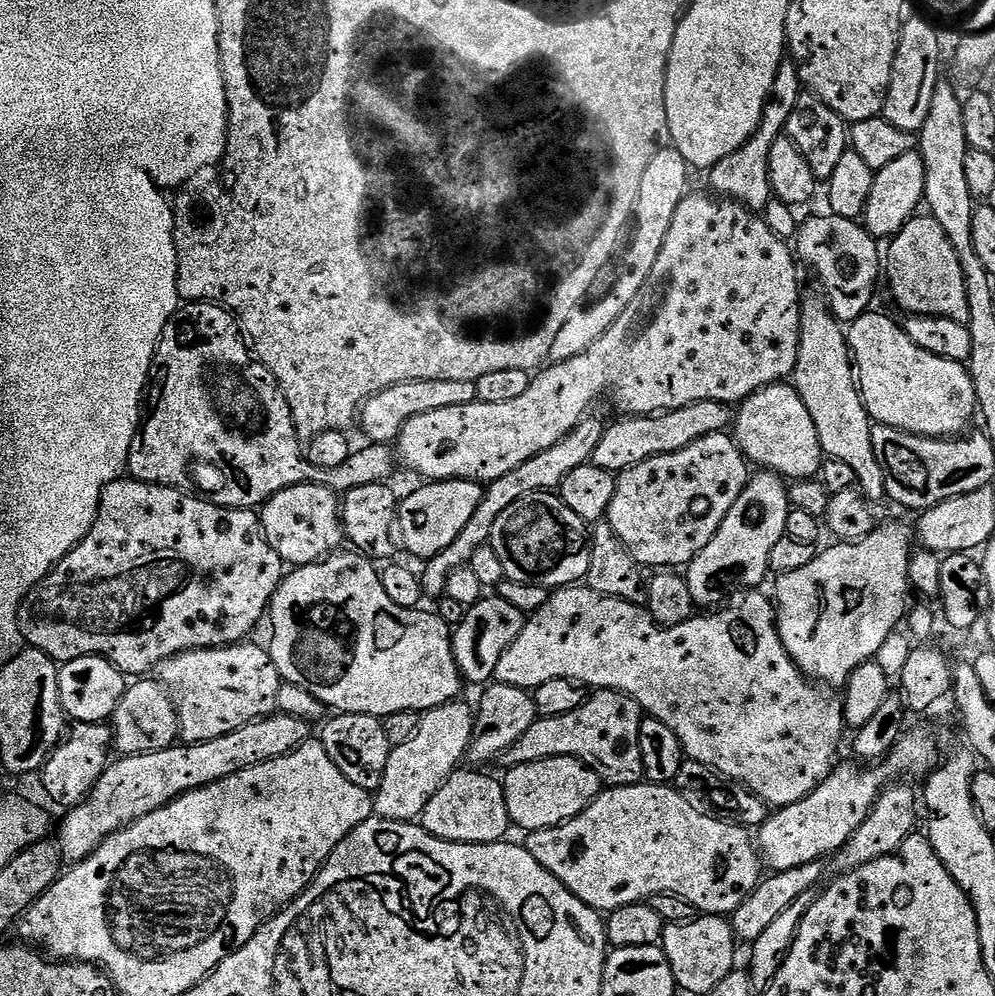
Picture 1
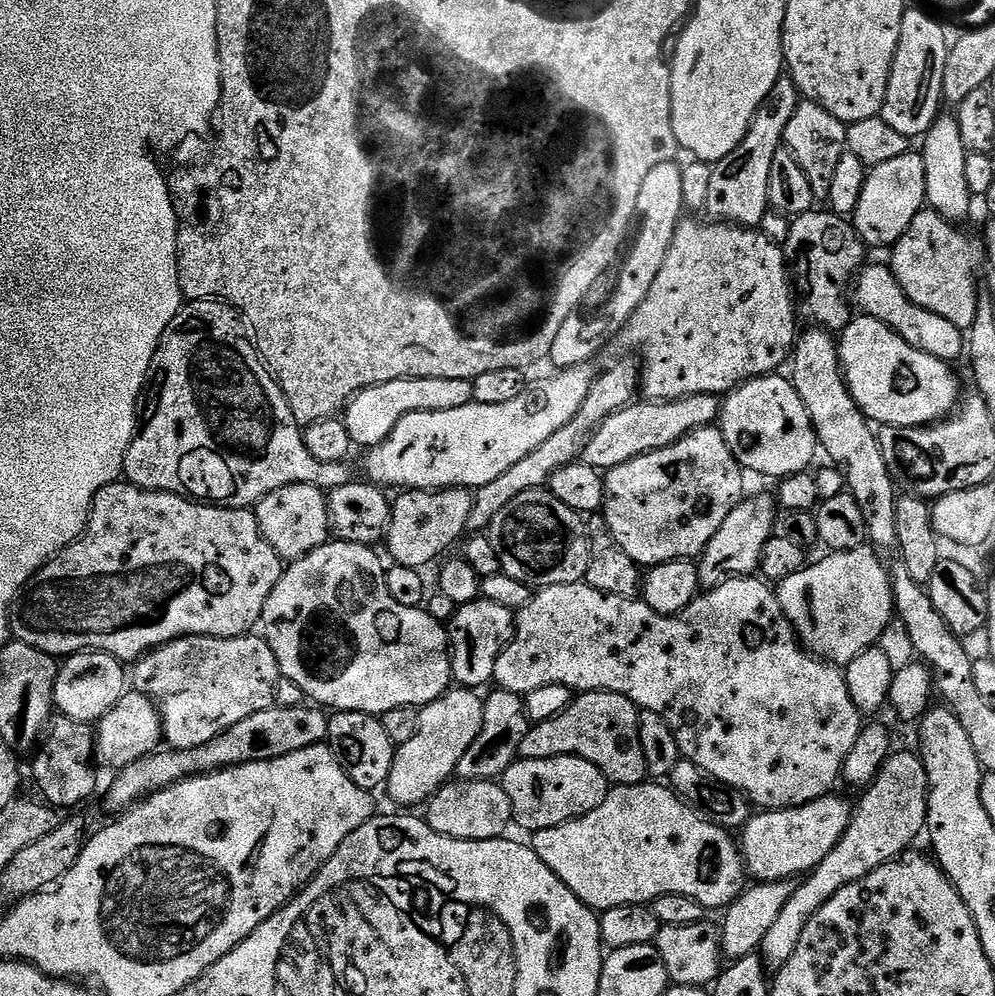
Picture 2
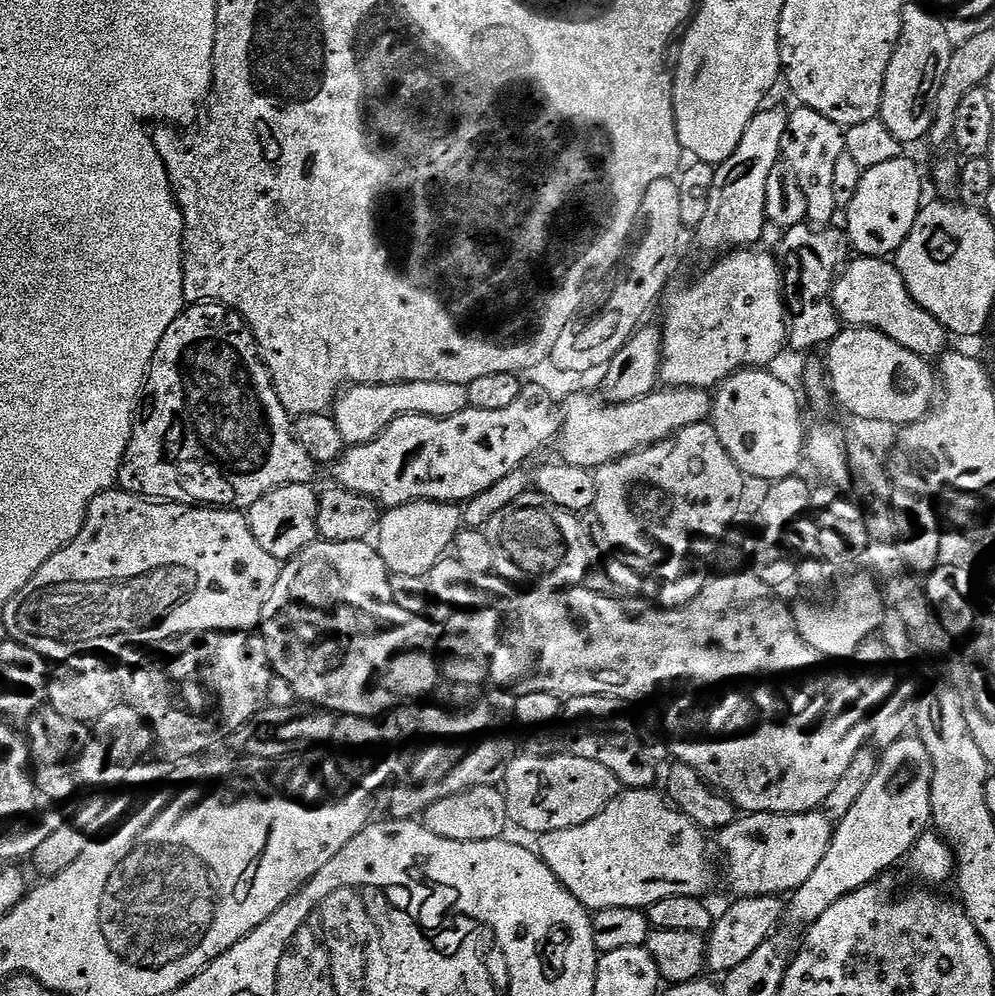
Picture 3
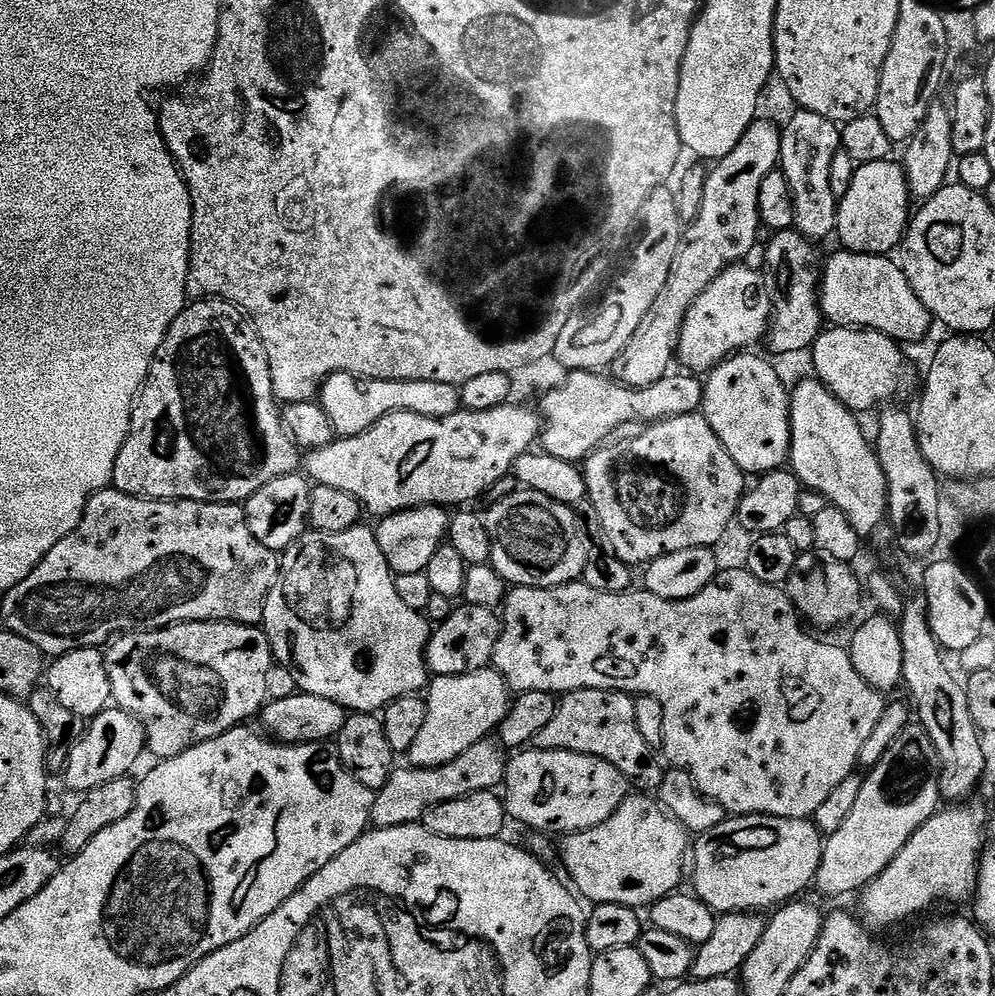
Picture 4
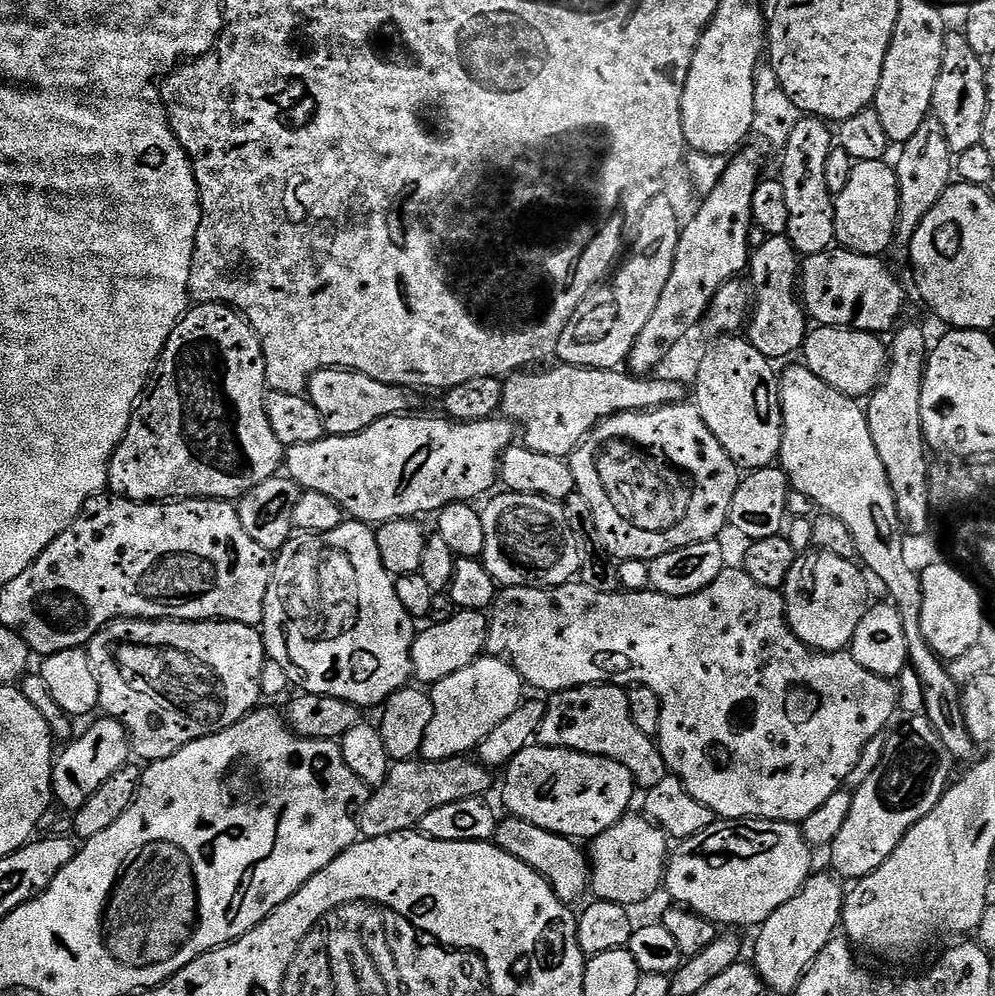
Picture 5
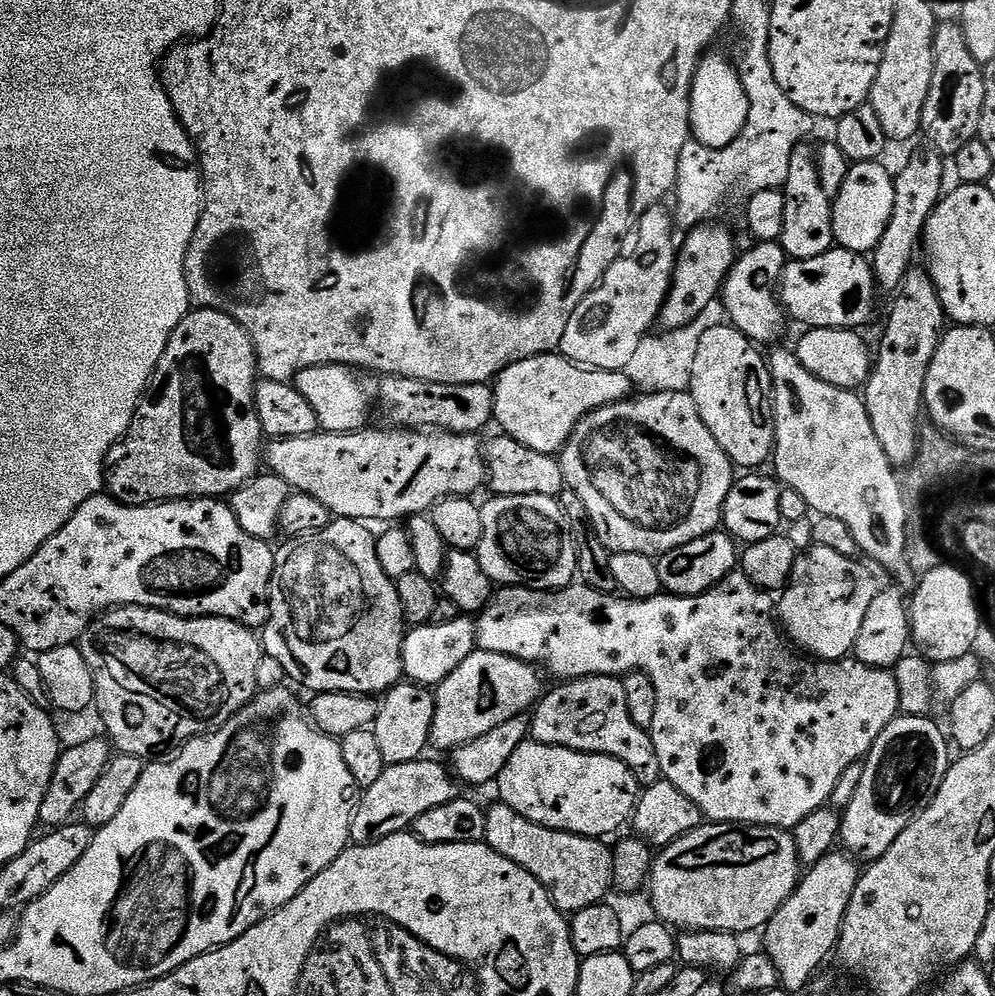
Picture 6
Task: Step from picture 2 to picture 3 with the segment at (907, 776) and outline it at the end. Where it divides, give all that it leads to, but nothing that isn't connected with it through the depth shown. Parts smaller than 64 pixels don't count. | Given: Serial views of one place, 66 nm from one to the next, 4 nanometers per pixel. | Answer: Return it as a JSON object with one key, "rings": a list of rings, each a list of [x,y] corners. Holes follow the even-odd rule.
{"rings":[[[915,734],[903,736],[901,740],[894,742],[894,746],[883,749],[879,757],[874,778],[870,778],[866,790],[862,790],[858,802],[854,802],[854,807],[850,809],[850,814],[846,814],[835,825],[832,841],[822,862],[818,862],[814,874],[810,874],[810,878],[806,878],[806,882],[802,882],[802,886],[798,886],[787,897],[786,920],[797,924],[800,930],[807,929],[808,925],[822,918],[822,914],[826,914],[826,910],[830,910],[830,906],[834,906],[838,898],[846,898],[846,894],[881,879],[887,873],[884,871],[894,867],[899,860],[901,863],[918,842],[918,838],[929,831],[932,824],[932,756],[926,746],[922,746],[920,737]]]}

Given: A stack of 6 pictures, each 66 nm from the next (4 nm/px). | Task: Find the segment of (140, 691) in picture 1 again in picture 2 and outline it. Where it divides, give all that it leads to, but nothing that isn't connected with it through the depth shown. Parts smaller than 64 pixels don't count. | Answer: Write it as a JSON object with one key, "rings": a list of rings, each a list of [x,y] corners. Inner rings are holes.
{"rings":[[[128,690],[125,691],[123,698],[98,722],[98,727],[94,732],[94,760],[99,767],[101,764],[104,768],[123,770],[134,762],[138,762],[146,756],[151,756],[161,747],[163,740],[164,721],[160,718],[160,709],[156,707],[156,701],[151,696],[143,696],[141,692]]]}

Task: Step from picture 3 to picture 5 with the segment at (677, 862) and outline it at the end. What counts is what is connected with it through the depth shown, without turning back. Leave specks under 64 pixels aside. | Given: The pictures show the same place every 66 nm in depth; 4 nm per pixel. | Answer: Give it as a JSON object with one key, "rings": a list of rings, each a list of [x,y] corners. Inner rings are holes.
{"rings":[[[643,814],[623,816],[610,830],[597,836],[590,844],[590,892],[596,900],[605,900],[625,906],[640,904],[648,900],[656,891],[661,891],[665,869],[670,857],[670,840],[656,824]]]}

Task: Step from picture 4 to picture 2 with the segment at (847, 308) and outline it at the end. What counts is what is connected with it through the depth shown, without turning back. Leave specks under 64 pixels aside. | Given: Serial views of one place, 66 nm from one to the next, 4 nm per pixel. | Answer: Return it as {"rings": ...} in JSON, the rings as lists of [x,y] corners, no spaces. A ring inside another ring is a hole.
{"rings":[[[869,263],[854,281],[855,307],[863,315],[878,318],[878,322],[890,326],[890,330],[894,330],[903,340],[910,342],[914,350],[922,350],[934,358],[949,362],[955,362],[959,356],[961,359],[966,352],[965,329],[954,326],[954,322],[946,322],[946,318],[910,302],[887,263],[871,264]]]}

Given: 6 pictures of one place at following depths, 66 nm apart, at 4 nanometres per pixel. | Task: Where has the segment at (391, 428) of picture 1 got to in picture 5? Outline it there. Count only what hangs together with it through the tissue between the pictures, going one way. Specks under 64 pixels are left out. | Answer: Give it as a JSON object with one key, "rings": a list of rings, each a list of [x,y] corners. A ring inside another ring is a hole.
{"rings":[[[350,368],[318,370],[309,380],[306,395],[309,400],[314,402],[315,408],[318,409],[318,414],[322,414],[324,430],[329,436],[349,436],[350,434],[358,434],[362,430],[366,430],[366,426],[374,426],[374,422],[378,422],[382,418],[408,414],[413,411],[413,393],[409,391],[409,389],[398,385],[386,385],[385,382],[378,382],[374,378],[368,378],[366,374],[353,372]]]}

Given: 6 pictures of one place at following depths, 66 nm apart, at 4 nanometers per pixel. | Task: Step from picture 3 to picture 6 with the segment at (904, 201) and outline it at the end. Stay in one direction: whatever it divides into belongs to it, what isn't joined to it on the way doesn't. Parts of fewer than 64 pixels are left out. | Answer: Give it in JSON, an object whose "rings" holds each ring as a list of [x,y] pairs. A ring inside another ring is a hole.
{"rings":[[[880,160],[853,163],[846,174],[846,182],[842,182],[842,190],[838,190],[832,201],[835,243],[851,252],[871,254],[878,242],[882,242],[882,234],[886,234],[890,214],[894,214],[893,173],[888,173],[887,166]]]}

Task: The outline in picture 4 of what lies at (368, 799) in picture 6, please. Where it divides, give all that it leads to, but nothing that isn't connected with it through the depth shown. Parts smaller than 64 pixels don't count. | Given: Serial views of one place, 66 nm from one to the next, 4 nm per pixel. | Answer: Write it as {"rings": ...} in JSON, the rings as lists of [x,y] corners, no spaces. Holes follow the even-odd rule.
{"rings":[[[489,738],[478,741],[466,750],[466,754],[458,754],[454,762],[446,762],[440,768],[397,767],[391,778],[376,792],[371,823],[377,828],[418,824],[431,808],[442,806],[442,802],[454,802],[463,796],[499,789],[504,783],[508,762],[505,749],[495,739]]]}

